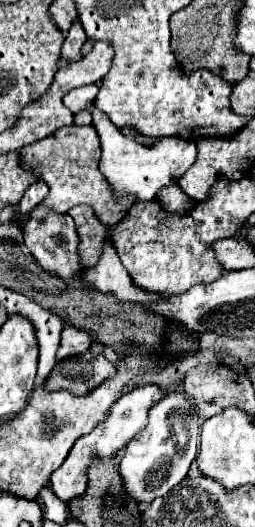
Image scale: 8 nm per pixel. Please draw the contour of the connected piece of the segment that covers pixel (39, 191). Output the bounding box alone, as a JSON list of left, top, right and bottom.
[19,179,49,213]

